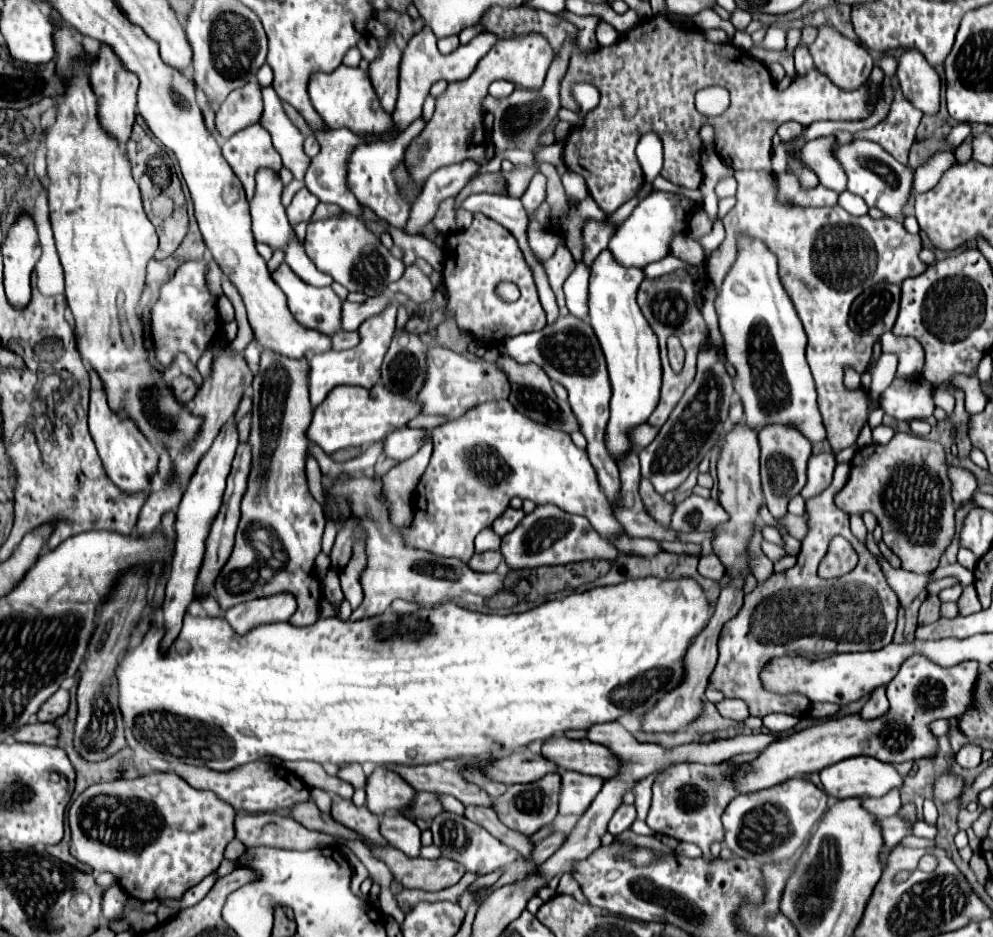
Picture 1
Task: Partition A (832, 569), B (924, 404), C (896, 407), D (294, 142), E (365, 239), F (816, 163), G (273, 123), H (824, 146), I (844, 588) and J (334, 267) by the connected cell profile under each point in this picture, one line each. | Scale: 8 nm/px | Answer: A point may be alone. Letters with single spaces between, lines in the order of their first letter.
A
B C
D G
E J
F H
I

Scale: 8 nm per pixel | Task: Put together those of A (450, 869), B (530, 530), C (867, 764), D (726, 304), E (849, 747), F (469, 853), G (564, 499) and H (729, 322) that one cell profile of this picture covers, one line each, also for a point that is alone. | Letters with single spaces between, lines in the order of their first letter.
A
B
C
D H
E
F
G

